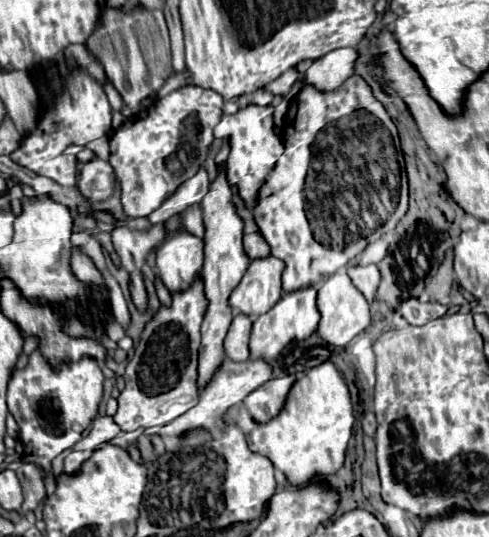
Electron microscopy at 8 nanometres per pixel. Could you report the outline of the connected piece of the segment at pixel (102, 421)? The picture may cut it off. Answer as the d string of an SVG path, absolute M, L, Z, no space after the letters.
M97 416L91 424L91 432L89 436L85 436L83 440L79 440L75 444L77 450L95 450L99 444L105 444L109 440L113 440L117 434L121 432L121 428L113 422L111 416Z

